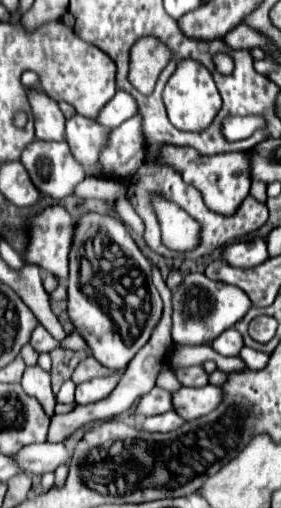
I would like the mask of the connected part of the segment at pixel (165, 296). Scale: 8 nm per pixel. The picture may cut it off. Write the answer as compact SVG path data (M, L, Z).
M150 262L152 264L152 274L154 274L154 286L158 288L158 292L160 292L160 296L162 296L162 300L164 300L164 314L162 314L162 320L158 322L158 326L154 328L154 332L152 332L152 336L150 336L150 340L146 342L146 346L138 352L138 356L134 356L134 360L128 364L128 368L126 368L126 372L124 372L124 376L122 376L122 380L118 382L118 386L112 390L112 394L108 396L108 398L104 398L104 400L98 400L98 402L94 402L94 404L86 404L86 406L76 406L72 412L68 412L68 414L56 414L56 416L52 416L52 420L50 420L50 430L48 430L48 442L62 442L66 436L70 436L72 432L76 432L82 424L86 424L86 422L94 422L94 420L110 420L112 416L116 416L116 414L122 414L122 412L126 412L132 404L136 404L146 392L150 392L152 388L154 388L154 382L156 382L156 376L158 376L158 372L164 368L164 360L166 360L166 352L168 352L168 348L172 346L172 336L170 336L170 290L166 288L166 284L164 284L164 280L162 280L162 276L160 276L160 270L154 266L154 262Z

